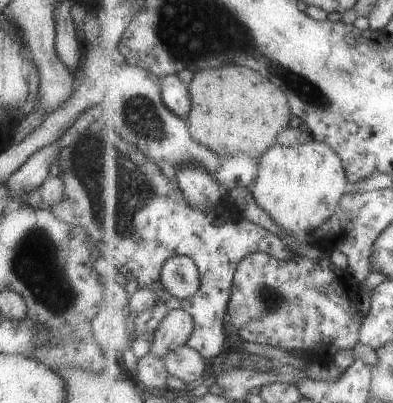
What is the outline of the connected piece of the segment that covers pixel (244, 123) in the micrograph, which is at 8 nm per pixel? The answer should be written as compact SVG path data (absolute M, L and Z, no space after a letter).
M230 63L224 68L199 70L190 87L194 106L189 123L194 140L224 158L237 154L262 158L292 122L293 107L286 92L247 66Z

